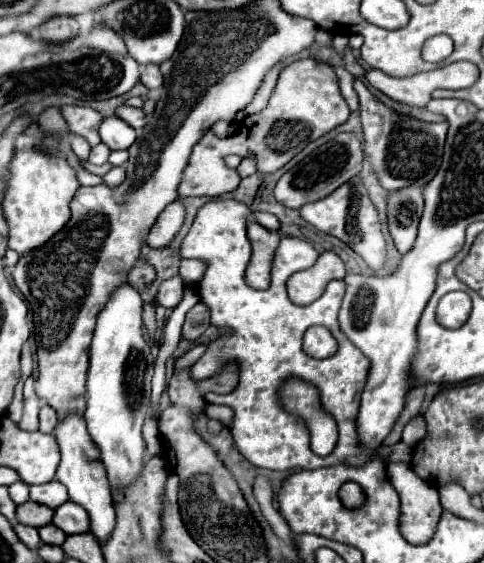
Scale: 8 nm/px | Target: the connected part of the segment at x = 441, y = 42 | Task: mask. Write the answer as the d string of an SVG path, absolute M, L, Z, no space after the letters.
M437 35L425 42L425 61L439 63L454 50L454 42L447 35Z

